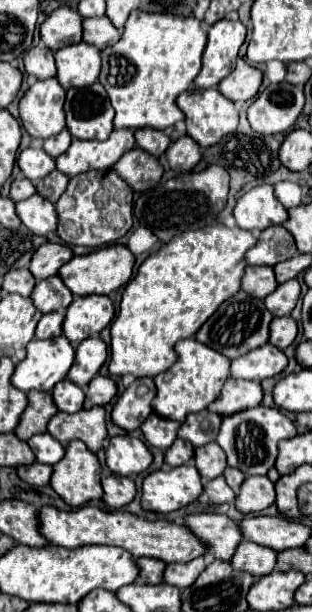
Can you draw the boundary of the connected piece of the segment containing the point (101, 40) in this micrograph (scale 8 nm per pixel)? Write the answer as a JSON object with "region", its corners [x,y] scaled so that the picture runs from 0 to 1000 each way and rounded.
{"region":[[[314,28],[314,31],[269,31],[269,60],[263,67],[308,74],[314,80],[340,80],[346,74],[365,74],[385,64],[385,51],[346,34],[346,28]]]}

